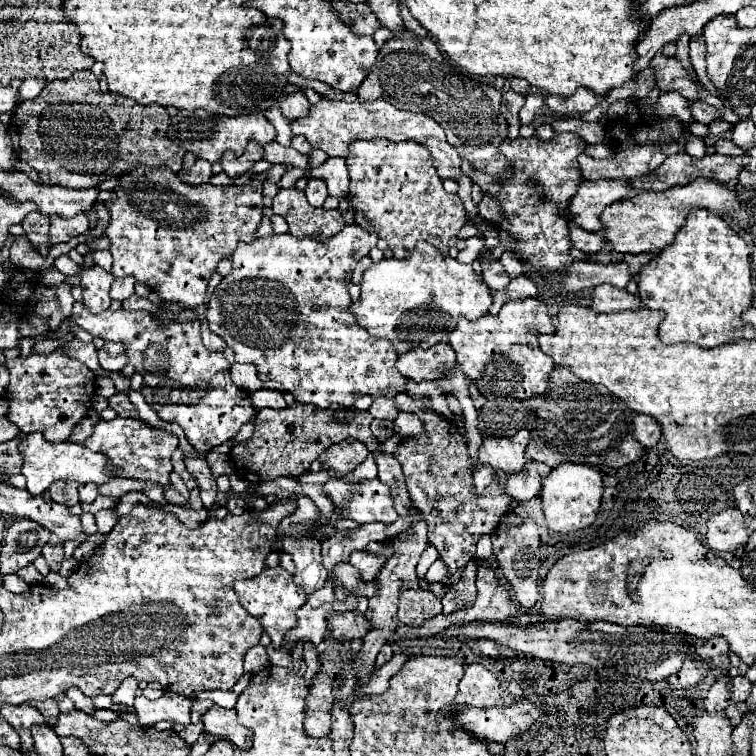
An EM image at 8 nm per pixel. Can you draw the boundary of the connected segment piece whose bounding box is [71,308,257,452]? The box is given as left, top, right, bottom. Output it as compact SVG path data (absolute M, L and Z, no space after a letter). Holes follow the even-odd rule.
M123 308L117 312L105 310L101 314L83 310L79 316L71 316L71 320L91 336L99 336L105 342L125 344L129 364L135 372L143 374L141 394L145 402L161 420L177 422L185 430L187 442L197 452L209 452L235 438L239 428L257 414L249 402L249 392L233 384L229 376L231 364L227 358L203 346L199 320L169 322L169 326L159 326L155 314L129 312ZM191 390L195 390L195 404L183 404L189 402L193 394Z

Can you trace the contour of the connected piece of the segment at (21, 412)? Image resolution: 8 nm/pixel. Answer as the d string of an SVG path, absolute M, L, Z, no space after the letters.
M63 348L51 354L29 354L5 362L11 374L5 398L9 402L7 418L21 434L41 432L49 442L65 442L73 426L87 414L95 394L95 374L75 358L69 358Z

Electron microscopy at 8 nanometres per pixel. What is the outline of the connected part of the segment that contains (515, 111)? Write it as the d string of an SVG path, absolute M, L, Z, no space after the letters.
M513 90L503 92L503 98L501 98L501 114L503 114L503 118L509 124L509 138L517 138L519 136L517 128L521 126L521 122L519 122L519 110L523 106L523 100L525 98L521 94L513 92Z

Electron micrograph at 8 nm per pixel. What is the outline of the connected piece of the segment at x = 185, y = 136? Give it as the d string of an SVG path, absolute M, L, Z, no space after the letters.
M177 110L171 120L169 120L169 128L167 128L167 138L177 142L183 150L197 154L199 158L207 160L207 162L217 162L221 160L225 150L233 150L235 154L241 154L247 146L249 140L259 142L261 146L269 144L271 140L275 140L275 128L273 124L269 124L269 120L265 120L265 116L259 114L249 114L249 116L235 116L235 118L223 118L223 116L213 116L207 114L205 110L195 110L195 112L185 112L185 110Z

